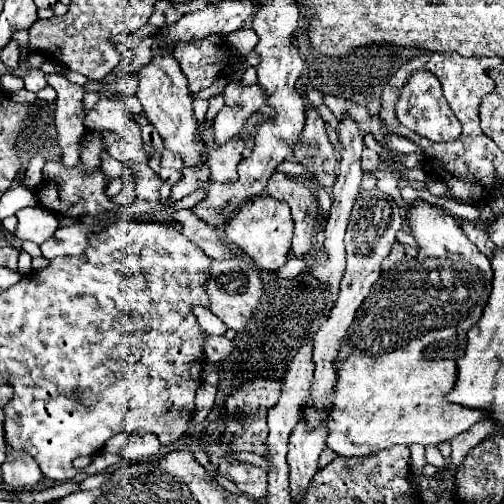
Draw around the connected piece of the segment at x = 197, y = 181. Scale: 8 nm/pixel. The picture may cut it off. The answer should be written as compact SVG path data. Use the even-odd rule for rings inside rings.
M200 166L200 168L182 168L182 180L172 188L168 202L178 202L180 198L184 198L186 194L190 194L196 188L202 188L210 182L210 172L208 166Z

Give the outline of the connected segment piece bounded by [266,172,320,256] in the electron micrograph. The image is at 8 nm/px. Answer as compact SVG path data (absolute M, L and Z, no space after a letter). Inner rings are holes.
M274 172L266 184L266 194L288 202L294 218L294 242L292 242L292 256L304 256L314 248L316 236L316 222L318 222L318 202L312 190L302 184L298 178L286 176L284 172Z

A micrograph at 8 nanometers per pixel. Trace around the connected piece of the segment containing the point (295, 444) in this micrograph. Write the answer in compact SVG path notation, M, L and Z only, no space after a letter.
M300 408L300 424L296 424L296 432L292 432L292 440L288 442L288 466L290 466L290 492L294 500L300 500L302 492L308 488L308 482L318 470L318 458L324 450L324 440L328 432L324 428L314 428L308 432L308 420L304 420L304 408Z

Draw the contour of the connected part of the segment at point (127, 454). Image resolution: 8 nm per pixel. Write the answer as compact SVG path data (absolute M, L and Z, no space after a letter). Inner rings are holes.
M130 432L128 444L124 446L124 450L120 452L124 458L132 460L132 462L146 462L146 460L154 460L164 452L164 446L160 444L156 434L144 432Z

